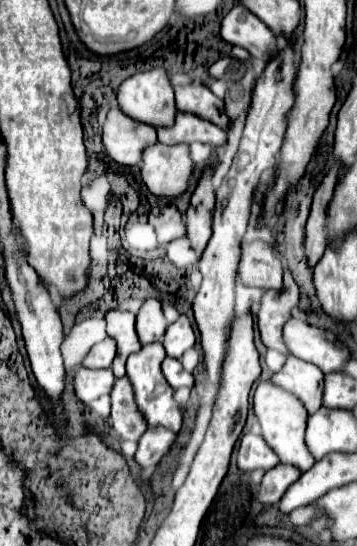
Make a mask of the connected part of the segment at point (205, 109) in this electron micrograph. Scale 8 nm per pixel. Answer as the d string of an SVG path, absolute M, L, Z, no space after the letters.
M187 84L187 86L175 86L175 102L181 112L197 114L219 128L227 128L227 116L223 110L223 100L217 98L205 84Z

